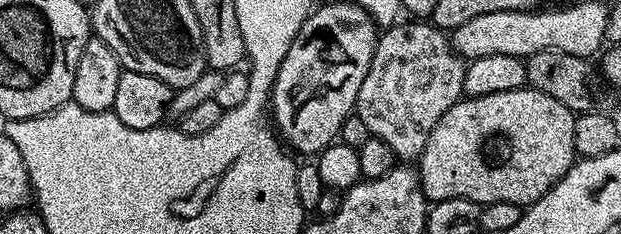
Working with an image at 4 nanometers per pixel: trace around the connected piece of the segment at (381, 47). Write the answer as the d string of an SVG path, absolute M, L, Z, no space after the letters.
M398 22L386 27L377 37L375 54L371 58L371 66L367 70L367 78L363 78L363 86L359 86L355 114L363 118L370 136L379 138L391 146L398 161L420 161L423 150L427 146L427 138L431 138L431 130L462 99L465 87L463 78L467 67L466 61L453 50L450 37L440 28L429 22Z

